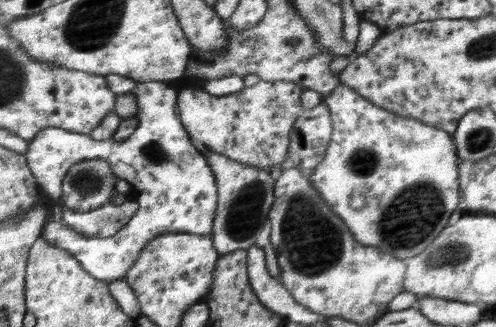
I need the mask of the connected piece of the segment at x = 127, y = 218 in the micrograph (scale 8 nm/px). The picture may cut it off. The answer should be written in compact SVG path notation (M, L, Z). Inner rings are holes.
M126 200L120 205L108 202L90 212L72 212L64 204L60 205L63 220L76 228L76 232L92 238L112 238L131 222L139 210L139 203L133 200Z

